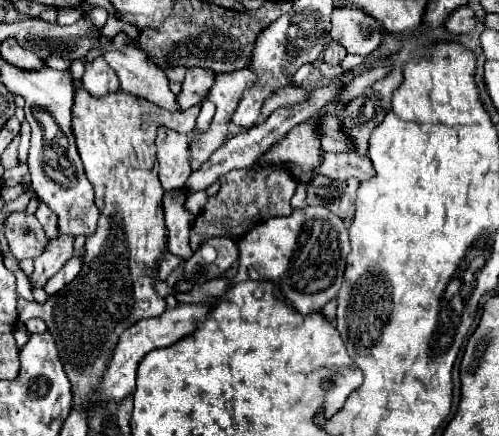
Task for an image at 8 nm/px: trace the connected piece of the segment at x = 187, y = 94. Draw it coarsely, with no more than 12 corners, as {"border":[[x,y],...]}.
{"border":[[189,68],[177,96],[179,110],[207,98],[213,70]]}

